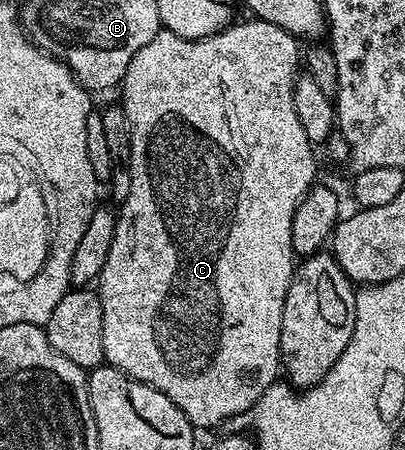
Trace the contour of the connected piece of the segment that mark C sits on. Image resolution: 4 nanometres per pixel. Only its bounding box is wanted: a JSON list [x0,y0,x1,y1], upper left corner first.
[97,19,317,430]

